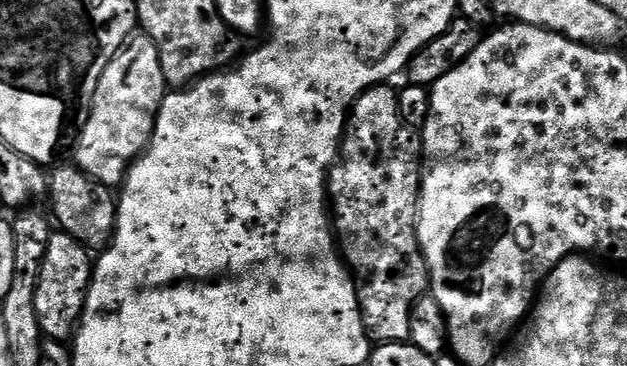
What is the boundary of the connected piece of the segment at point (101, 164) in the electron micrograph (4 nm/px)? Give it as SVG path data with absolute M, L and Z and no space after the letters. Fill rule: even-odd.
M145 34L132 35L109 66L105 66L105 74L101 74L97 82L90 109L82 121L79 141L75 144L73 160L77 167L102 184L122 185L127 179L128 168L151 143L155 134L155 118L168 91L157 46Z

